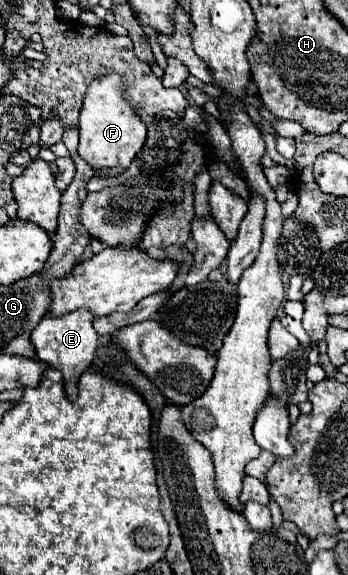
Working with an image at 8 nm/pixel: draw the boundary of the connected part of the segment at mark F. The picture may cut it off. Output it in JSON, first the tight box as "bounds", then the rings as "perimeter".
{"bounds":[77,76,147,174],"perimeter":[[[117,76],[93,80],[83,96],[77,154],[93,170],[119,168],[117,174],[123,174],[127,166],[133,162],[133,158],[141,152],[145,138],[147,138],[147,126],[137,118],[137,114],[133,114],[133,108],[129,108],[129,102],[125,102],[125,98],[121,96],[121,80]]]}

